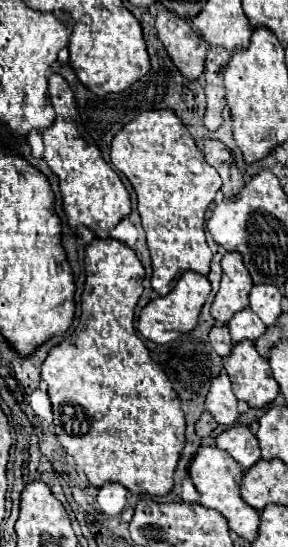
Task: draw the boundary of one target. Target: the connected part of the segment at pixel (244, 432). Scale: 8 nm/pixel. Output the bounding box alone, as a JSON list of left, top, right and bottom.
[216,427,260,471]

